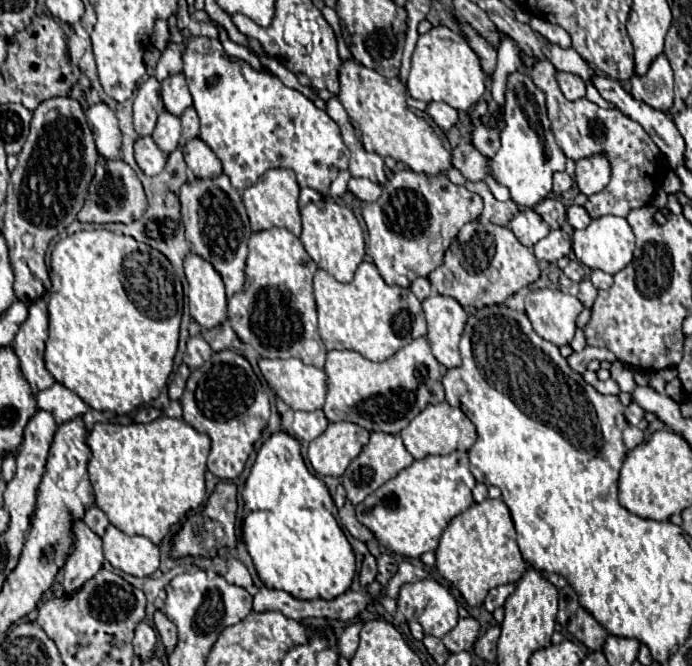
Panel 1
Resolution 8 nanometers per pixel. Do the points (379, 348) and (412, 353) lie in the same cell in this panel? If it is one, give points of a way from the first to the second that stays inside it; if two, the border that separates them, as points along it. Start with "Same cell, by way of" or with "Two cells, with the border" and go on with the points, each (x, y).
Two cells, with the border (352, 350), (359, 352), (361, 356), (371, 360), (371, 362), (383, 362), (383, 360), (391, 358), (397, 350), (410, 344), (415, 338), (426, 335)

